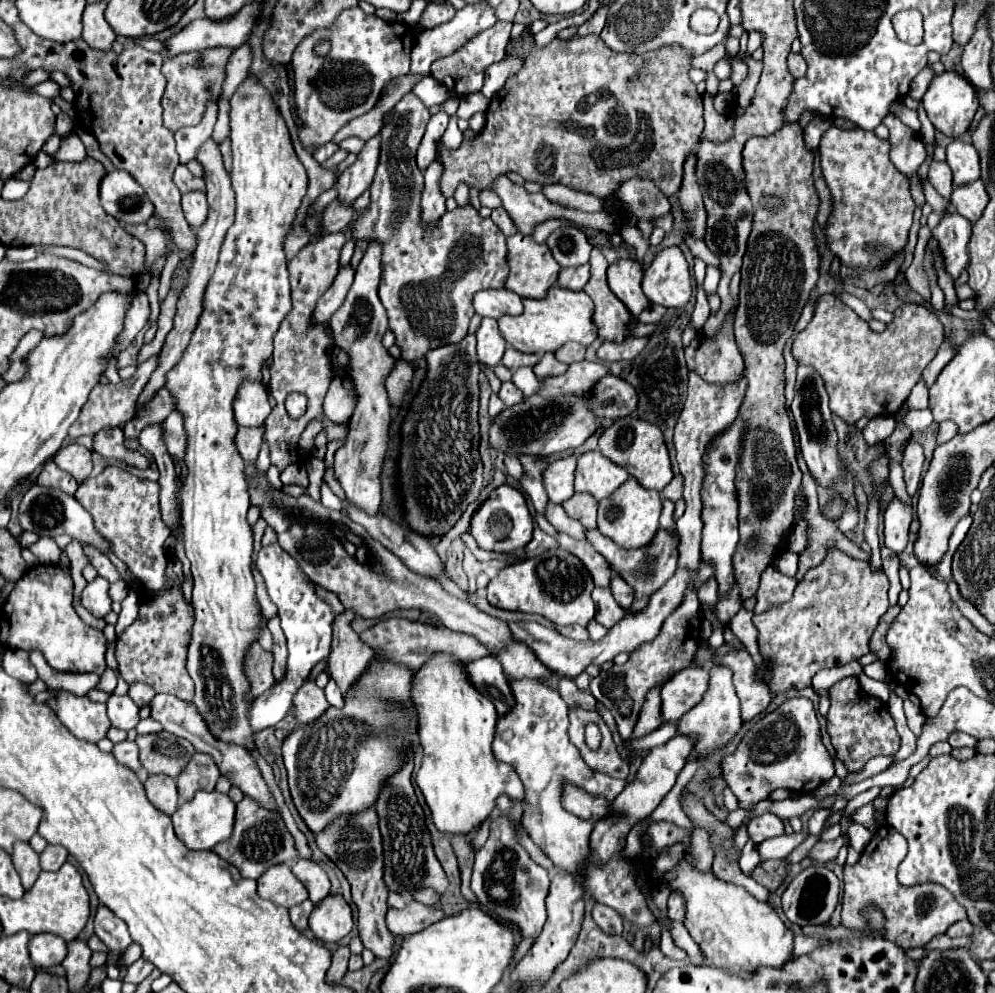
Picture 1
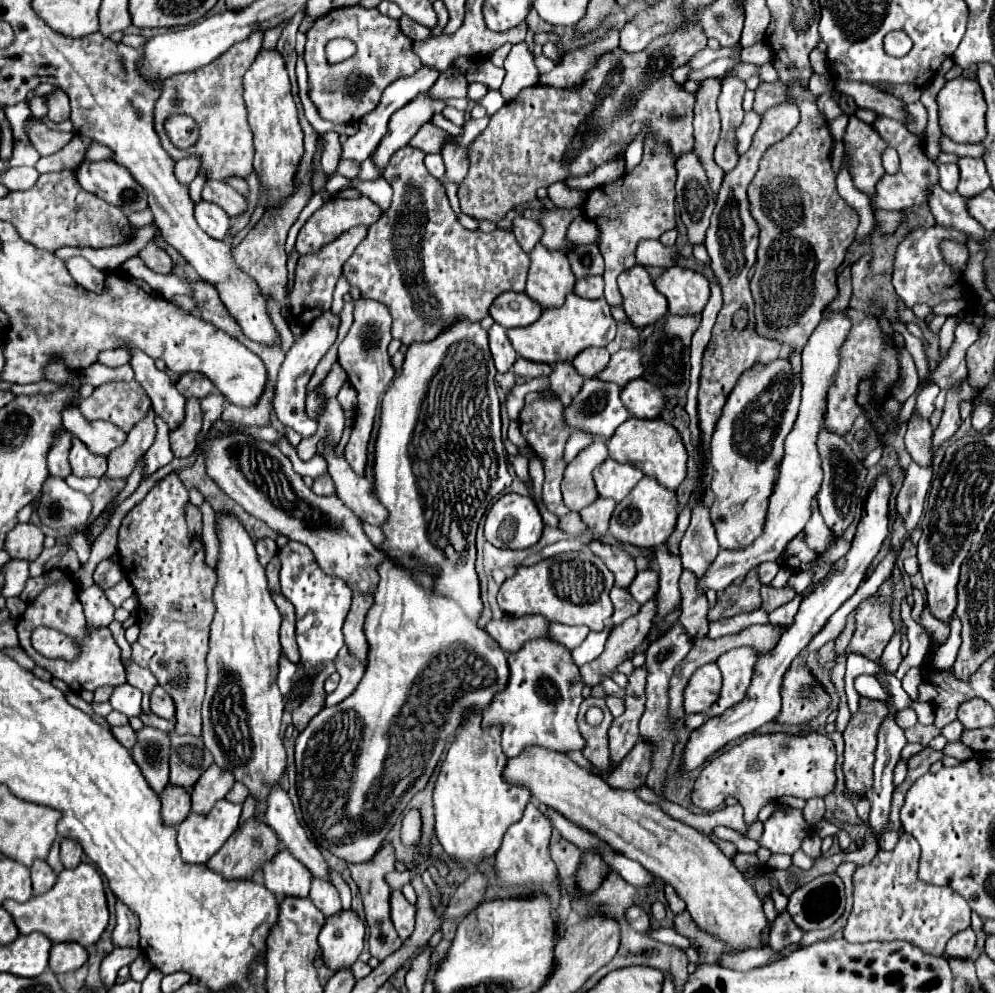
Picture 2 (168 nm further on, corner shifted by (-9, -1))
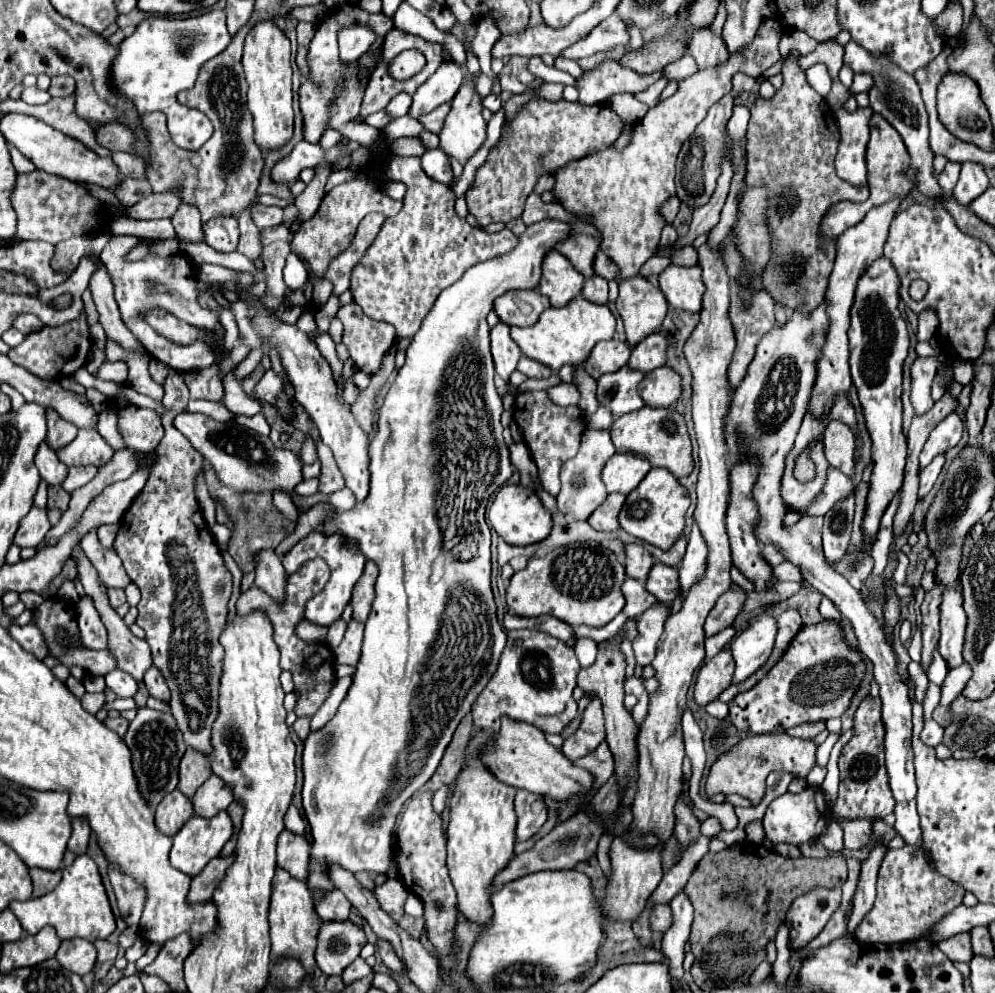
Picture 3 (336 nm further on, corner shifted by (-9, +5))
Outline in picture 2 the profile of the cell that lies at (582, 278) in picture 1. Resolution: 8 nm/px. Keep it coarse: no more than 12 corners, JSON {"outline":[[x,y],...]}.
{"outline":[[602,276],[576,280],[574,292],[582,298],[602,298]]}

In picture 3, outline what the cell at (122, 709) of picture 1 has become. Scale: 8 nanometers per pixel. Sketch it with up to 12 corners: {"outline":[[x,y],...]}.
{"outline":[[120,668],[106,676],[106,686],[120,698],[136,694],[136,680]]}

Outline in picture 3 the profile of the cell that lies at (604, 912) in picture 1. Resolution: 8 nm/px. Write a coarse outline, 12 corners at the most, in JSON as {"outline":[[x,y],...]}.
{"outline":[[656,906],[650,924],[656,934],[672,926],[670,906]]}

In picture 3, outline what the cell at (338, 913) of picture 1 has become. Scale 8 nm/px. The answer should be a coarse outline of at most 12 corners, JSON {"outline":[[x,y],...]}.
{"outline":[[322,922],[316,966],[342,974],[366,944],[362,928]]}

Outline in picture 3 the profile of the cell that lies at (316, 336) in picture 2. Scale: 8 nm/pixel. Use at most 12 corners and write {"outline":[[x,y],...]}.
{"outline":[[272,370],[262,376],[252,394],[276,406],[276,394],[282,390]]}

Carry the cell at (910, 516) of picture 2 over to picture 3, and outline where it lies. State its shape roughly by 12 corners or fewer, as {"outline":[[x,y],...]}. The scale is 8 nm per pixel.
{"outline":[[944,454],[920,472],[920,498],[932,490],[942,466]]}

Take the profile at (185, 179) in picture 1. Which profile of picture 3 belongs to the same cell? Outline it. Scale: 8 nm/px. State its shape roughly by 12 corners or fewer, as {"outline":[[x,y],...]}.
{"outline":[[258,204],[252,218],[260,230],[284,224],[280,206]]}

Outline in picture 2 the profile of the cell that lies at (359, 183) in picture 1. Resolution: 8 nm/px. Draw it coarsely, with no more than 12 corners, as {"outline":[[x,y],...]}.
{"outline":[[426,94],[396,110],[372,154],[384,172],[392,154],[414,138],[420,124],[444,110]]}

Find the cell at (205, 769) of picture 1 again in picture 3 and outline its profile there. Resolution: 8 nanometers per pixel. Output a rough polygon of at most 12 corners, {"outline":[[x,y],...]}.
{"outline":[[212,774],[192,798],[194,814],[214,818],[230,806],[230,790]]}

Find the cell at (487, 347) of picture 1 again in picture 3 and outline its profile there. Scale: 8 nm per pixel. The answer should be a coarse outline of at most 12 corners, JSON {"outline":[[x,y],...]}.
{"outline":[[506,324],[490,330],[496,372],[508,380],[522,356]]}

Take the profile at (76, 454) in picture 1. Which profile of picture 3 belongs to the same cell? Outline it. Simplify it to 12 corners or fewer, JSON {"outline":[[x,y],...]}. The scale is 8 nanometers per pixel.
{"outline":[[80,428],[56,450],[66,466],[102,466],[114,450],[96,430]]}

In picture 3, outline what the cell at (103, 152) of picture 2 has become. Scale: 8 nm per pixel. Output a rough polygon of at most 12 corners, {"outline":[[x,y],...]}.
{"outline":[[112,152],[122,176],[146,180],[146,164],[140,156]]}

